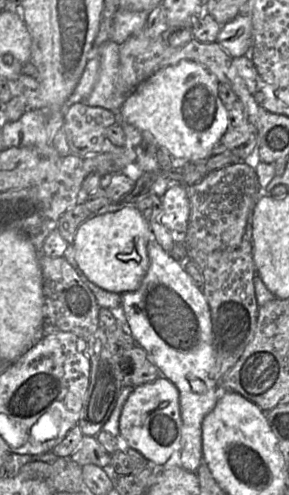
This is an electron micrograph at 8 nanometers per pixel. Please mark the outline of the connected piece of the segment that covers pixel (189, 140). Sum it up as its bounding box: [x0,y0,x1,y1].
[121,60,232,161]

